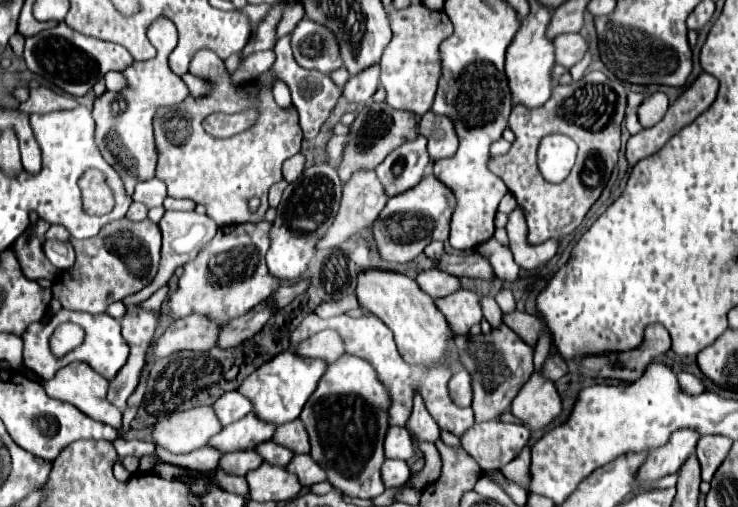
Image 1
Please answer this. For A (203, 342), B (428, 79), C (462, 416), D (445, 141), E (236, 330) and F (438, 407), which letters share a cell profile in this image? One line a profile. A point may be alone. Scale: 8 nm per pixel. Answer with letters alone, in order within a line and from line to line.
A
B
C F
D
E

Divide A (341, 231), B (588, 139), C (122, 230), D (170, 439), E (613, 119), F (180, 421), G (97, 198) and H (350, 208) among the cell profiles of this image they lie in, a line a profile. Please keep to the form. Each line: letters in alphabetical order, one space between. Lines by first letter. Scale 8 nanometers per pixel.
A H
B E
C
D F
G

